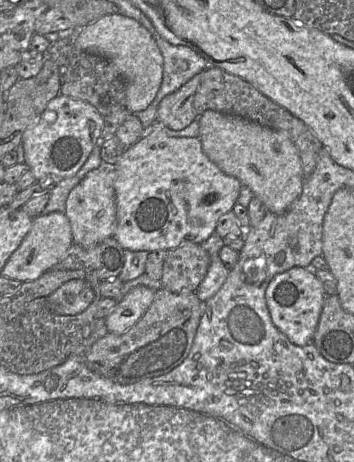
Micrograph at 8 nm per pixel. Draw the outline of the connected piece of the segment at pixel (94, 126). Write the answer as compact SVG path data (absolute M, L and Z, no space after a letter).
M59 94L22 136L25 163L36 181L74 176L88 159L102 134L103 116L88 102Z

